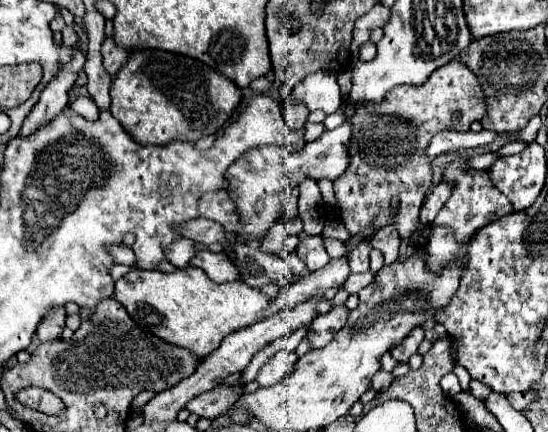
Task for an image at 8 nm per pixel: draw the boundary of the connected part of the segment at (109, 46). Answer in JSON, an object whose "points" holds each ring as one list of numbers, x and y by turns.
{"points":[[106,38,102,44,102,56,104,56,104,68,108,68,108,74,114,76,120,70,120,66,126,62,128,50,116,46,114,38]]}

